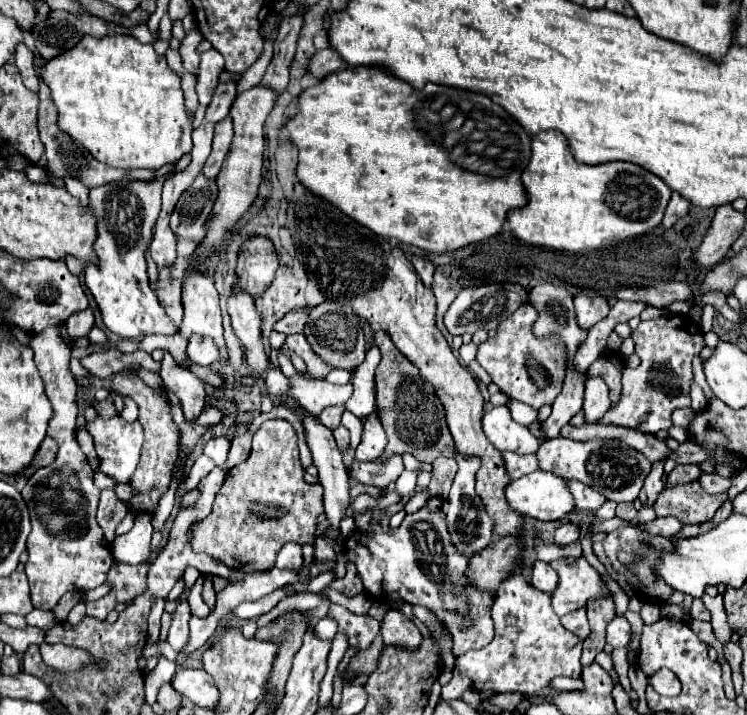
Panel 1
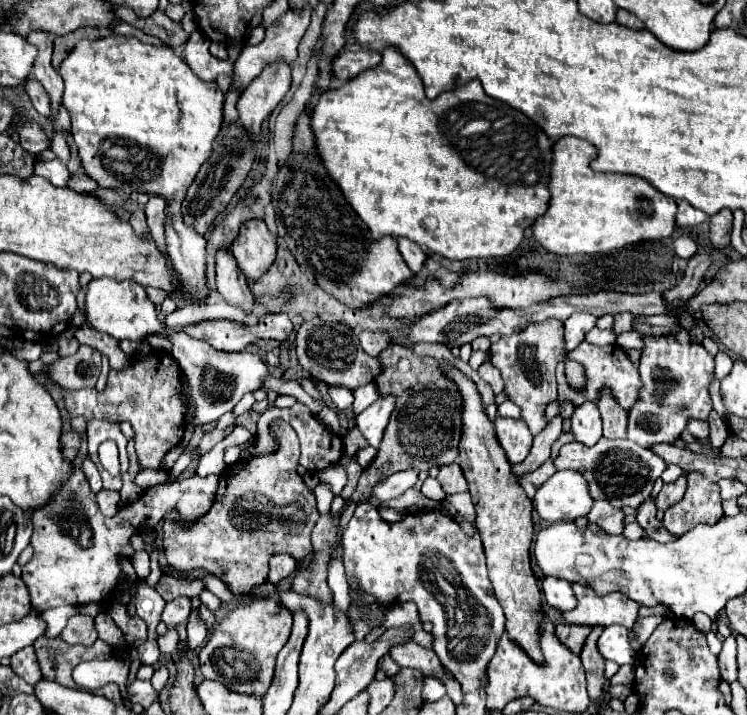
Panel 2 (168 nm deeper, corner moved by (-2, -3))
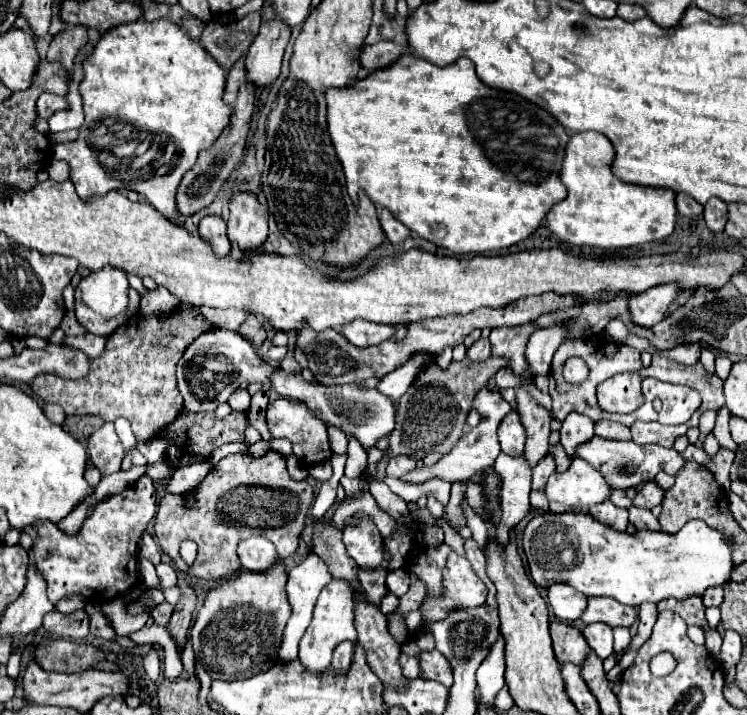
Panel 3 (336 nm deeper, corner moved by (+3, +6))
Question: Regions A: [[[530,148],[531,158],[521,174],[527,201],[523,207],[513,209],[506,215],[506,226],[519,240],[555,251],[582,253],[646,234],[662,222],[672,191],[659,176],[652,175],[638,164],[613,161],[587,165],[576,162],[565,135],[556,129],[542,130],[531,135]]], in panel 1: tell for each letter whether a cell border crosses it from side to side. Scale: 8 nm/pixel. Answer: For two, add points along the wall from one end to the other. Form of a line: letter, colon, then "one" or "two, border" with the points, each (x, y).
A: one

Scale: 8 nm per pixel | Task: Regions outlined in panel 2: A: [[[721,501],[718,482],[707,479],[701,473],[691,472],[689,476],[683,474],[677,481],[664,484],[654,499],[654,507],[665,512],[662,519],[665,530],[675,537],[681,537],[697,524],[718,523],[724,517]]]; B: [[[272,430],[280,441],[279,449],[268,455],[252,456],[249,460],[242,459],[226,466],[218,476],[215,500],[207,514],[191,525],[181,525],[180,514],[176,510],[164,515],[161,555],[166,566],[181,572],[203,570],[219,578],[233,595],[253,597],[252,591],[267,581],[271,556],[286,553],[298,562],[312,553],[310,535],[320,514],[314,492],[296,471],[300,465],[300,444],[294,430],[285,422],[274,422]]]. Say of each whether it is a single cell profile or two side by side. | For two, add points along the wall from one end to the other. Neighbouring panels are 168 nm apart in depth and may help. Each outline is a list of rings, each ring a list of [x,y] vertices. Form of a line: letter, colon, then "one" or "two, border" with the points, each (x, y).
A: two, border (688, 476), (682, 497), (664, 511)
B: one

